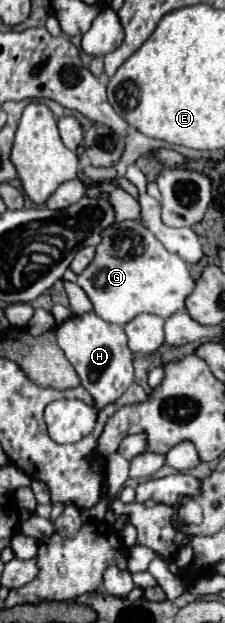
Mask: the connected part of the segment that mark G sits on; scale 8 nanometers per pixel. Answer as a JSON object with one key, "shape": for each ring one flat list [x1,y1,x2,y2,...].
{"shape":[[122,220,122,222,112,224,112,228,104,230,102,242,96,246,96,258,78,276,78,286,86,292,86,296,90,298,90,302,94,306,94,312,102,320,124,326,124,324,128,324,128,320,132,320,144,312,152,312,162,318,168,318,168,316,184,310,184,300,194,290,194,280,190,278,190,270,184,264,184,260,180,260,178,256,172,256,144,224,134,222,134,220]]}

